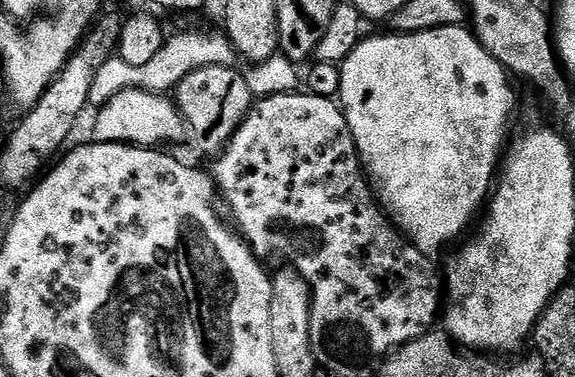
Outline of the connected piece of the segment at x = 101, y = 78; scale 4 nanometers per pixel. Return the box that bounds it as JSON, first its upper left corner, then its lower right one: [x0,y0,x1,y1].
[89,29,238,107]

